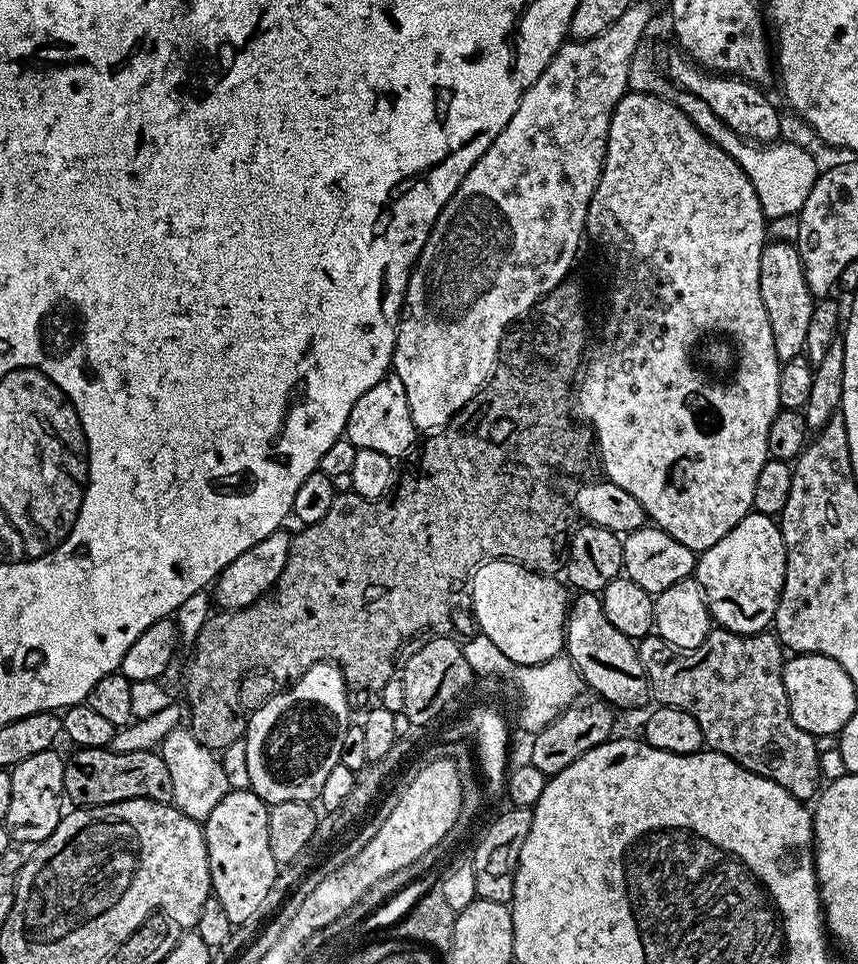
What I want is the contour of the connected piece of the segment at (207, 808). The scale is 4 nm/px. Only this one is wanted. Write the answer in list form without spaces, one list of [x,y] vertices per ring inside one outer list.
[[[184,726],[167,734],[160,745],[160,753],[173,779],[173,805],[192,820],[204,821],[230,790],[221,759],[211,749],[202,746]]]

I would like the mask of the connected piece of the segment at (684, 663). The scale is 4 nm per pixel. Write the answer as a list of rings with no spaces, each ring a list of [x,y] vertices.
[[[716,626],[708,633],[702,646],[689,652],[678,651],[661,636],[649,634],[639,641],[638,647],[640,661],[648,675],[651,699],[666,708],[686,710],[686,714],[690,714],[690,718],[694,718],[694,722],[702,726],[705,745],[711,751],[721,752],[723,756],[738,762],[738,766],[762,778],[770,778],[770,782],[778,782],[778,786],[782,786],[799,800],[811,801],[821,791],[822,754],[816,748],[816,737],[792,721],[782,671],[786,652],[771,631],[740,636]]]

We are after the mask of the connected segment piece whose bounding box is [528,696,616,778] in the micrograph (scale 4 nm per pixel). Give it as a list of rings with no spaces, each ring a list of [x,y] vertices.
[[[596,696],[584,699],[573,703],[554,722],[548,724],[541,732],[535,733],[531,739],[533,742],[528,762],[549,778],[556,776],[594,746],[611,739],[610,734],[616,717],[612,706]]]

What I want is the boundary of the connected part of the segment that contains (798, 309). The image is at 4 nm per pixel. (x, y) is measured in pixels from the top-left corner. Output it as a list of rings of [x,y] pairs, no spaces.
[[[775,240],[765,243],[758,270],[762,306],[766,306],[770,318],[770,330],[774,334],[774,354],[781,362],[804,355],[806,333],[810,327],[810,314],[814,297],[803,277],[802,258],[795,243]]]

